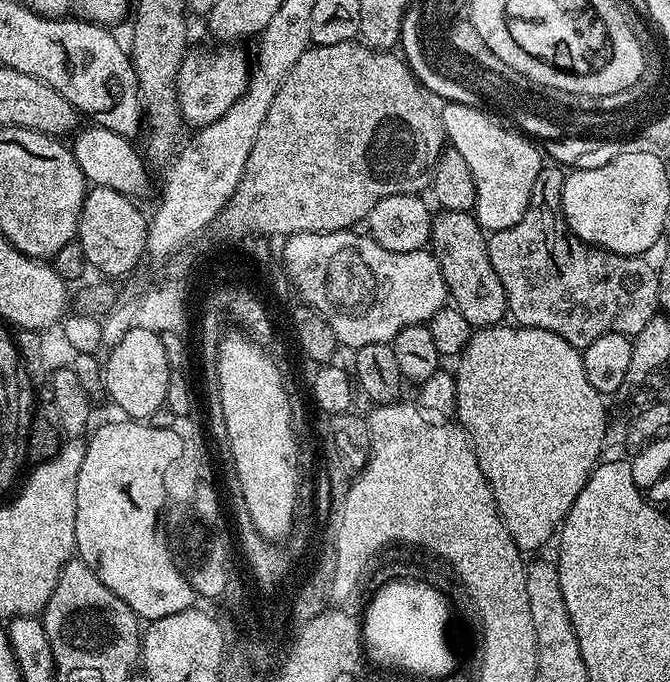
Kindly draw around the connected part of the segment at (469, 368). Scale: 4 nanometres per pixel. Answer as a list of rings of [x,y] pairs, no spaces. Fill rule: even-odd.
[[[508,322],[491,324],[488,328],[477,328],[472,333],[472,348],[468,348],[468,356],[464,356],[464,368],[460,368],[460,421],[472,428],[470,435],[476,436],[476,448],[480,448],[480,464],[484,464],[484,472],[488,472],[488,480],[492,480],[492,488],[496,488],[496,496],[500,499],[500,508],[504,508],[504,516],[508,516],[508,524],[512,524],[515,540],[520,540],[523,548],[533,548],[540,540],[551,541],[563,524],[570,506],[574,506],[574,498],[586,486],[590,474],[601,463],[600,451],[604,448],[604,439],[608,436],[608,408],[605,397],[601,396],[594,386],[590,386],[590,378],[586,378],[583,355],[567,344],[558,334],[550,334],[550,330],[537,328],[521,328]]]

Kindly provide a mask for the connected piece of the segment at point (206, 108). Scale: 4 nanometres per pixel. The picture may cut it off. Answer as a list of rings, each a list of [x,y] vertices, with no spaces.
[[[220,48],[216,53],[200,52],[197,56],[185,55],[176,75],[176,97],[180,103],[180,114],[193,126],[214,123],[229,110],[248,88],[250,60],[240,48]]]

